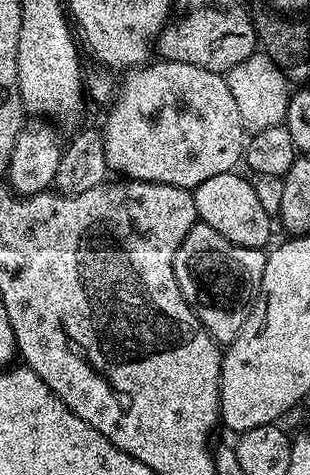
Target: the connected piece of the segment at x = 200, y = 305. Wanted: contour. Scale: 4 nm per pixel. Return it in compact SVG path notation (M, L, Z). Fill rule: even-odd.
M199 222L182 238L182 246L174 254L174 278L178 278L182 298L186 298L190 310L194 310L217 344L232 344L238 338L238 330L246 326L246 318L250 318L250 310L260 293L267 257L265 249L238 246L222 238L218 230Z

